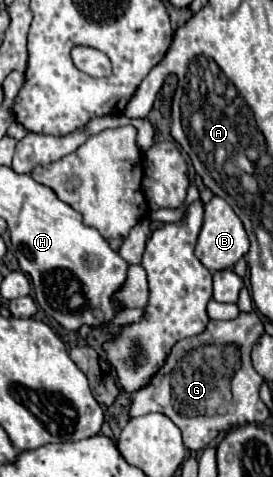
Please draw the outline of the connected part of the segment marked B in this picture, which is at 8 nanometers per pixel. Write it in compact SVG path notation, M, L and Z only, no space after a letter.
M212 196L212 200L208 204L204 204L204 224L198 236L198 244L196 244L196 256L198 260L210 270L226 270L232 268L240 258L244 258L248 254L248 236L246 230L240 222L240 218L236 216L236 212L226 204L226 200Z

